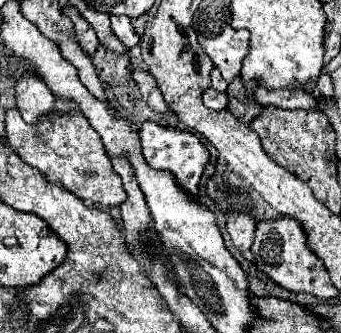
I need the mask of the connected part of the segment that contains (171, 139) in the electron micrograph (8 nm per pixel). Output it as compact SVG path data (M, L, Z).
M151 121L139 127L139 141L141 141L143 159L147 161L147 165L157 171L169 171L177 179L177 185L183 187L183 191L189 193L193 199L197 199L197 185L201 179L203 167L209 161L209 151L205 149L205 145L191 133L185 133L173 127L161 127L159 123L151 123Z

